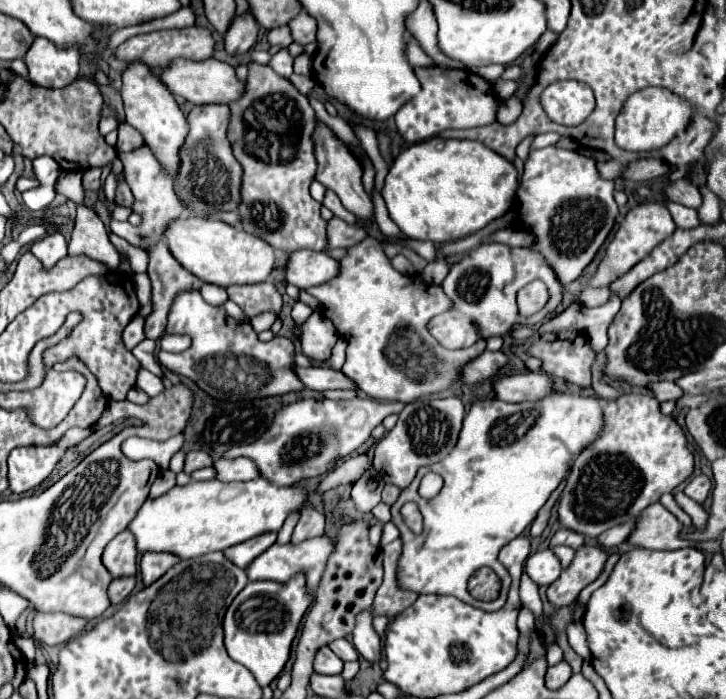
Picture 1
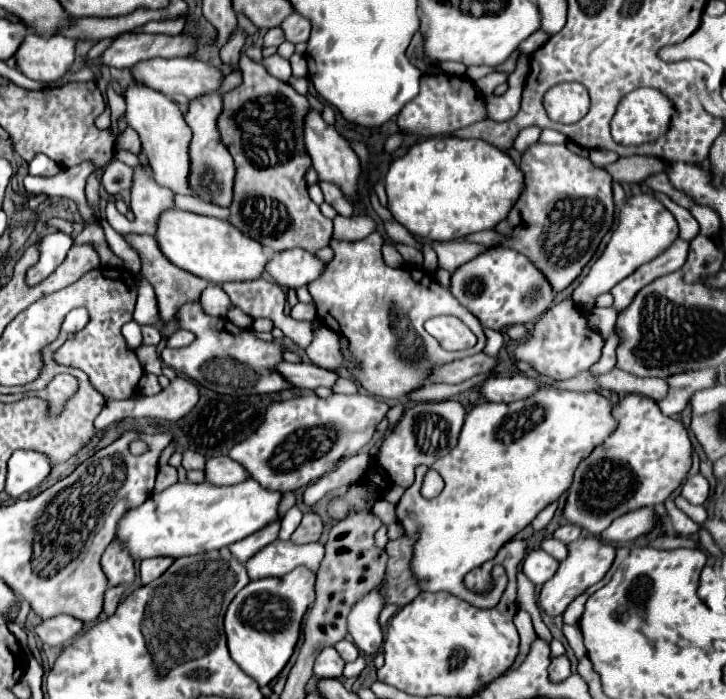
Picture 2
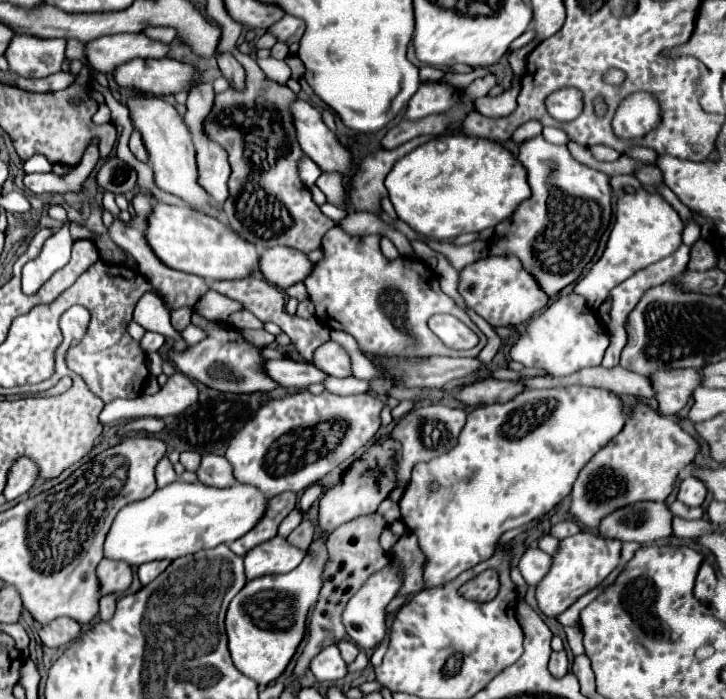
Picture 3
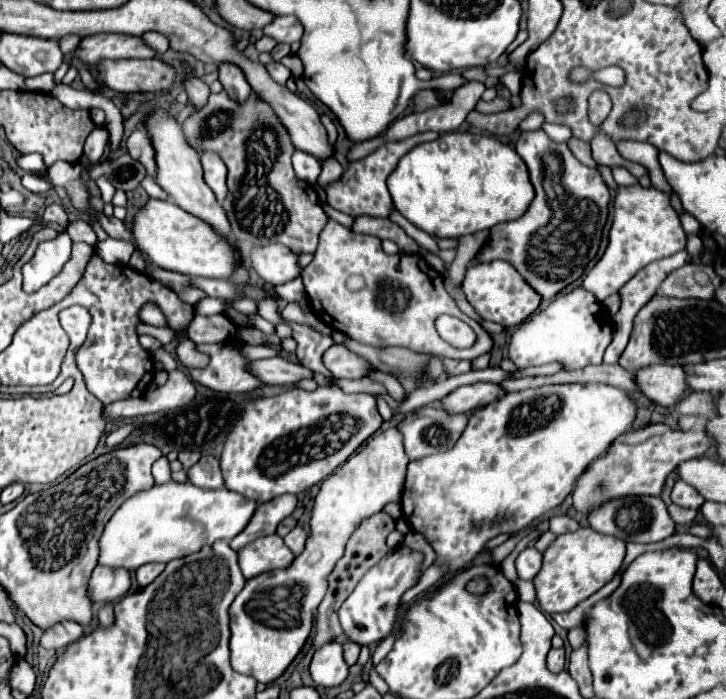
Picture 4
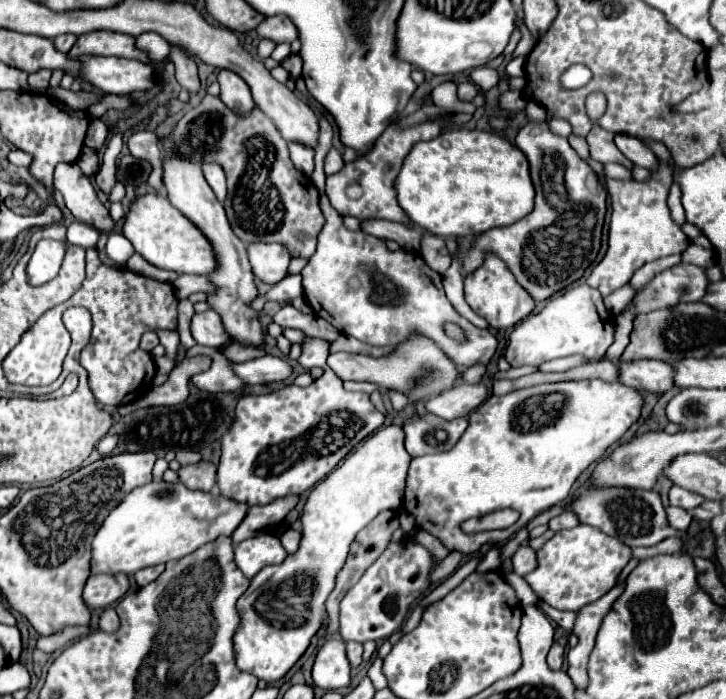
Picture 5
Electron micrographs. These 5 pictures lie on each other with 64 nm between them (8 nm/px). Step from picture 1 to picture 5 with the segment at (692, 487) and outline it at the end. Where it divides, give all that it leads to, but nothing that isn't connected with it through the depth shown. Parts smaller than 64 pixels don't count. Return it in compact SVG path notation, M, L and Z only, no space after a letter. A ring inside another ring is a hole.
M676 486L670 488L670 506L690 510L690 508L700 506L702 502L704 502L704 496L700 496L700 494L694 494L694 492L688 492L684 488L676 488Z

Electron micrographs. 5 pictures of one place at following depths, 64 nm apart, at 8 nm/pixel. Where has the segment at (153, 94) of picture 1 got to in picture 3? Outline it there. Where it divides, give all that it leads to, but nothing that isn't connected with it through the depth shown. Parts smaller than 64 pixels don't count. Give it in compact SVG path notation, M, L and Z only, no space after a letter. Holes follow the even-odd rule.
M136 96L136 98L128 100L128 108L130 108L134 128L140 130L140 134L144 138L144 144L148 148L156 186L160 190L168 192L168 194L178 196L192 210L198 210L198 212L202 212L206 216L212 216L212 218L220 218L220 210L212 206L210 194L198 184L196 148L192 144L188 126L180 118L180 114L174 110L174 106L170 106L162 100L154 100L152 96L146 96L146 98Z

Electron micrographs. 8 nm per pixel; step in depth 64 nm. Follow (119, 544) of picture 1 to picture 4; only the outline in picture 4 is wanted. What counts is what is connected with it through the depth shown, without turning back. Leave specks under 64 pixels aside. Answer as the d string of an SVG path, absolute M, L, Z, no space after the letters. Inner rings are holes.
M96 566L90 582L88 582L88 596L94 604L116 602L122 598L130 588L130 572L120 568L100 568Z

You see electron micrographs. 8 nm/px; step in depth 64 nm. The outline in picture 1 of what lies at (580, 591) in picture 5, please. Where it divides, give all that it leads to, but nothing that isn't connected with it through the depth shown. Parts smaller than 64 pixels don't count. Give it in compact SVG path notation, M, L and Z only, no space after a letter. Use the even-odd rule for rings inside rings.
M582 544L576 550L576 556L570 562L570 566L562 568L560 578L548 586L546 590L548 602L554 608L564 608L578 600L578 594L600 576L606 560L608 552L604 548Z

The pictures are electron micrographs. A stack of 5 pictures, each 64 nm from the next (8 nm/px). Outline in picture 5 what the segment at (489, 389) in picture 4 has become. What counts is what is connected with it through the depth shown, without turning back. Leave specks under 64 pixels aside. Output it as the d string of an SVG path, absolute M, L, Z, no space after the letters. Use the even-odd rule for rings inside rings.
M458 384L452 390L426 400L424 408L426 412L442 420L454 420L454 418L466 416L472 410L476 410L484 398L488 398L488 390L484 384L474 384L474 386Z

